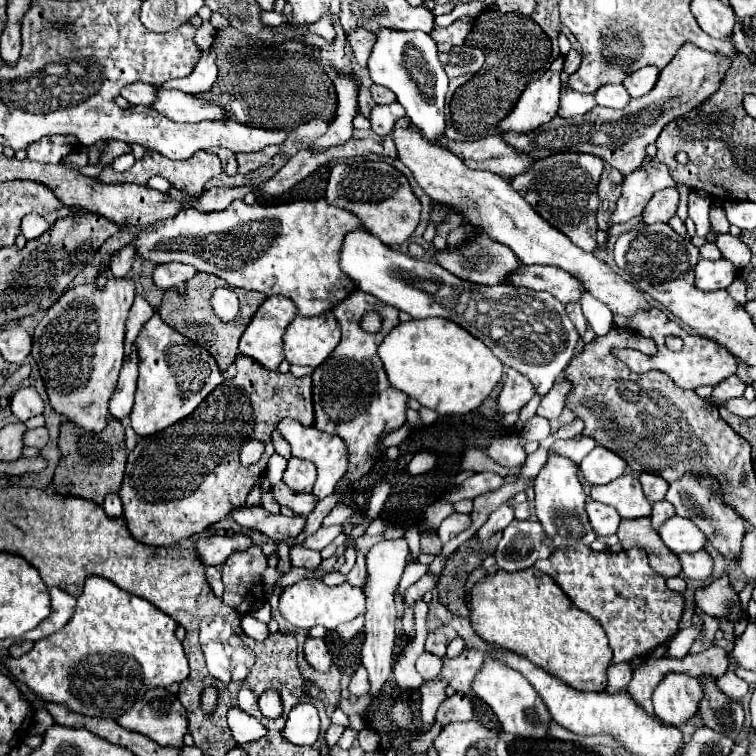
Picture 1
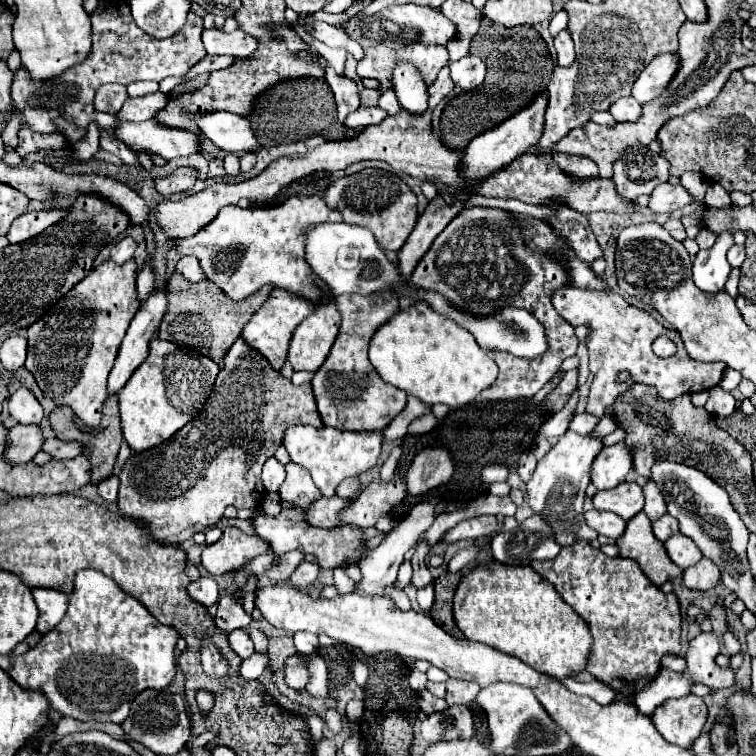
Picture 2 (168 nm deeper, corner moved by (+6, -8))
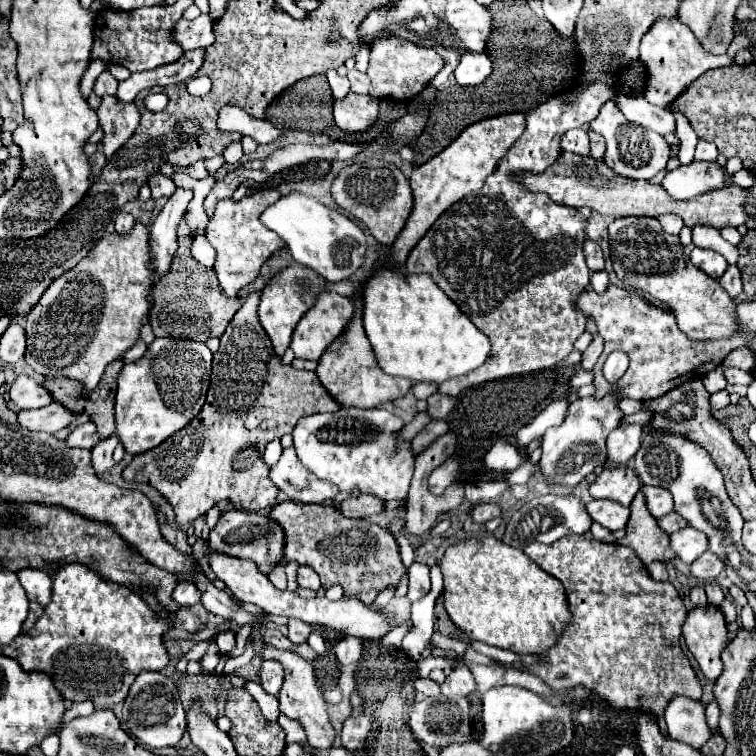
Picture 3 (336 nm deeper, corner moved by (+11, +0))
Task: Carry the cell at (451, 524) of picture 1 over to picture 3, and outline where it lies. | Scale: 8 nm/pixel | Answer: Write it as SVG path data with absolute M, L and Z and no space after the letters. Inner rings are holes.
M480 503L472 509L472 517L478 523L486 523L486 521L490 521L494 517L500 517L500 515L502 515L502 509L500 509L498 503Z

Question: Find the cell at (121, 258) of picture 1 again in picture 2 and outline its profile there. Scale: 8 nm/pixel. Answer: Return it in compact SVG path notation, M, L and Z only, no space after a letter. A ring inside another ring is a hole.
M123 237L121 241L117 241L117 243L111 247L109 257L115 259L115 263L125 263L125 261L129 261L129 259L133 257L135 247L137 247L137 243L135 243L131 237Z

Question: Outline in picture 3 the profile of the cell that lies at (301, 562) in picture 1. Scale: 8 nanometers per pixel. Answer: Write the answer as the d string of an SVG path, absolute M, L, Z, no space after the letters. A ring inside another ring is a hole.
M300 565L300 569L298 569L298 583L300 583L300 587L312 589L312 591L318 591L322 587L316 571L312 571L312 567L306 567L306 565Z

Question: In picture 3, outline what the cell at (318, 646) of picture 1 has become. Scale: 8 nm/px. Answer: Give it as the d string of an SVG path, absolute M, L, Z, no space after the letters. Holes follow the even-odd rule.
M264 661L260 665L260 685L266 693L276 695L282 687L282 679L284 679L284 671L282 665L276 661Z

